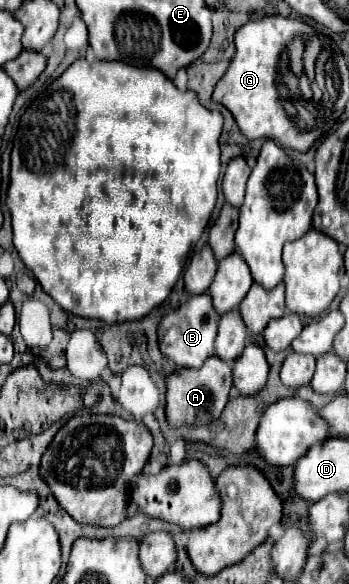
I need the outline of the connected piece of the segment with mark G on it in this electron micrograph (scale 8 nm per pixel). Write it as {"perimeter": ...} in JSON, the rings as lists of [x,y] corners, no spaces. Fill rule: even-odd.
{"perimeter":[[[274,17],[248,21],[244,27],[236,31],[234,43],[236,43],[236,53],[230,61],[228,71],[218,81],[212,99],[224,105],[232,113],[246,139],[250,141],[272,139],[280,147],[306,153],[322,137],[324,131],[322,129],[300,131],[296,123],[286,115],[280,103],[280,95],[276,89],[276,75],[278,75],[278,57],[286,49],[286,39],[282,37],[282,33],[278,33],[274,25]]]}

